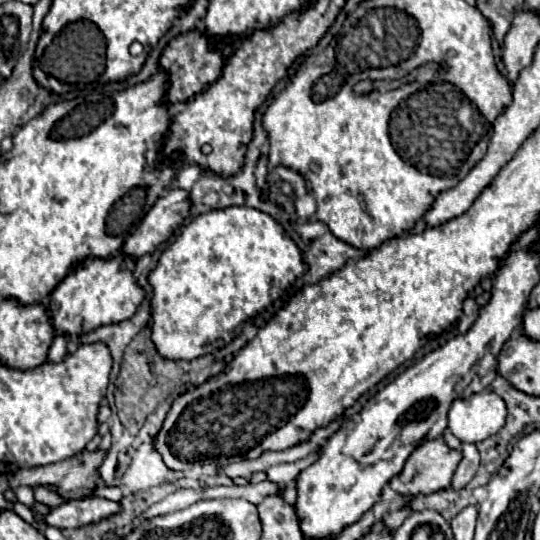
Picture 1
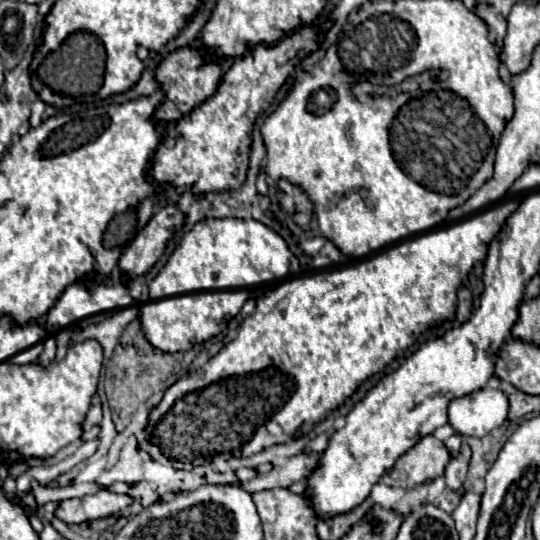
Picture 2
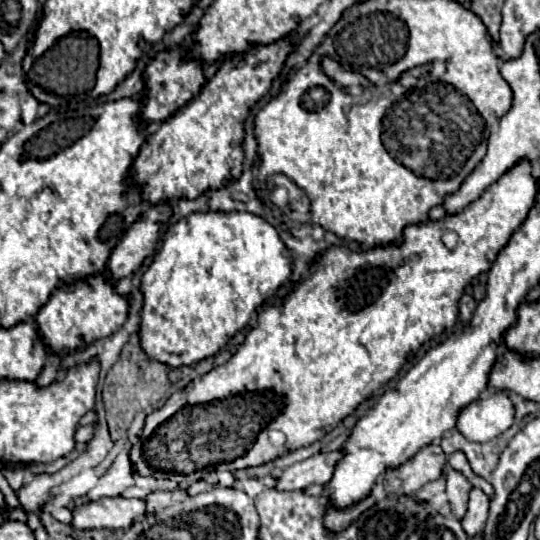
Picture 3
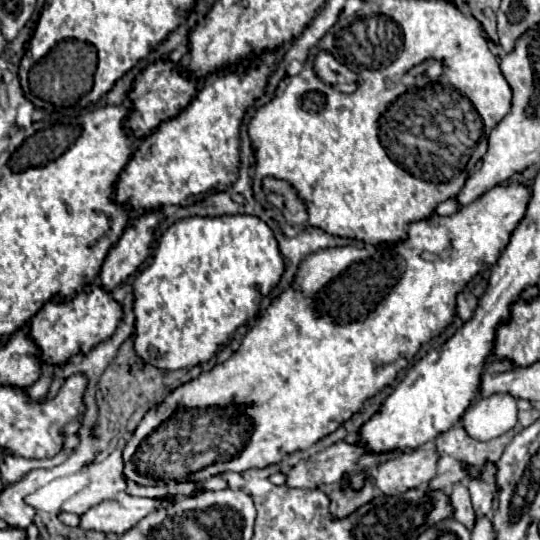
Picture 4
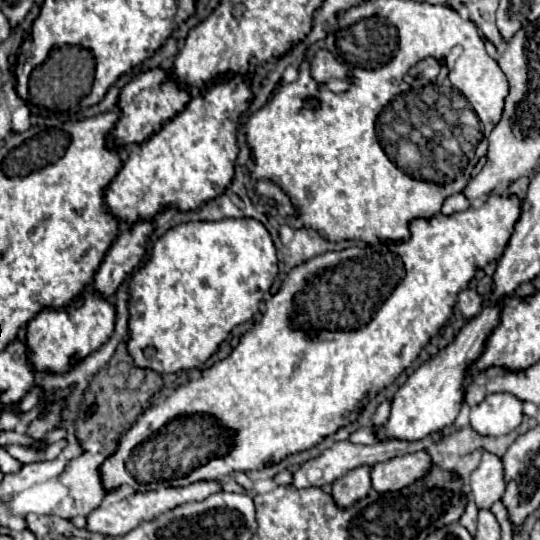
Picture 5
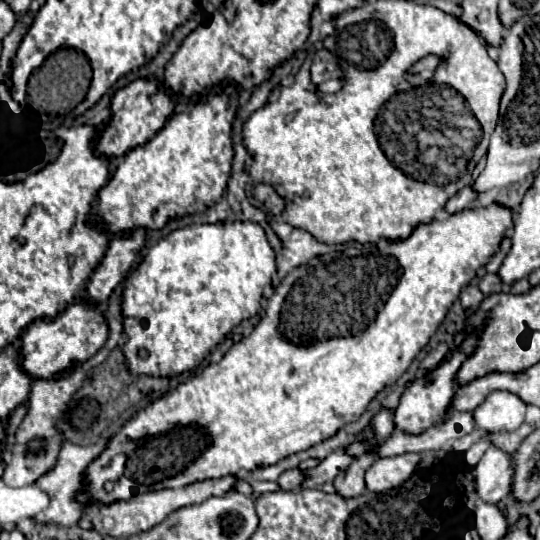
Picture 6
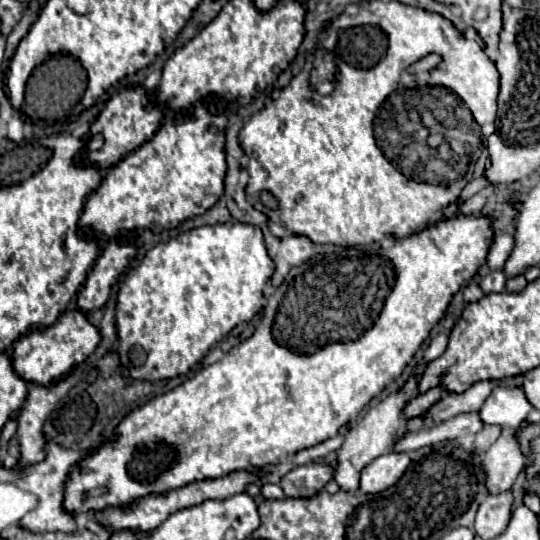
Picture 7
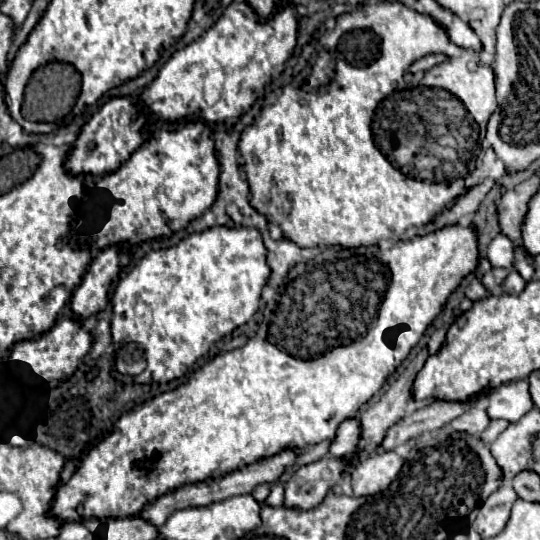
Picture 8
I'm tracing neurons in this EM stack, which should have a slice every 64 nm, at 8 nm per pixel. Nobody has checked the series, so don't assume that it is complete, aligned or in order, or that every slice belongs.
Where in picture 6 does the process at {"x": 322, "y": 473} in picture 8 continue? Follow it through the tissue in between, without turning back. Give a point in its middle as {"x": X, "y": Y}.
{"x": 291, "y": 480}

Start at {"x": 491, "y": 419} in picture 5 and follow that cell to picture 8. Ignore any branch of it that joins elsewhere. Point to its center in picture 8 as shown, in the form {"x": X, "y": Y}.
{"x": 512, "y": 401}

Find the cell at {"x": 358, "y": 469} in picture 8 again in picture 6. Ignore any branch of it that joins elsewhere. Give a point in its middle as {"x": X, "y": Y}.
{"x": 386, "y": 474}

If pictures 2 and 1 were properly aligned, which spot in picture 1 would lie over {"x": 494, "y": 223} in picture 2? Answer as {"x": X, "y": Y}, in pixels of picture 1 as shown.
{"x": 501, "y": 240}

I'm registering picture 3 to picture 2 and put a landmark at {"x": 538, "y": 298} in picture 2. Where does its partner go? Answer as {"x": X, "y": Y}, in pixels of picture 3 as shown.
{"x": 539, "y": 304}

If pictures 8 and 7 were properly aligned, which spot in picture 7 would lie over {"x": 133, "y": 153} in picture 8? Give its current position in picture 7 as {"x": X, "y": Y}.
{"x": 133, "y": 153}

